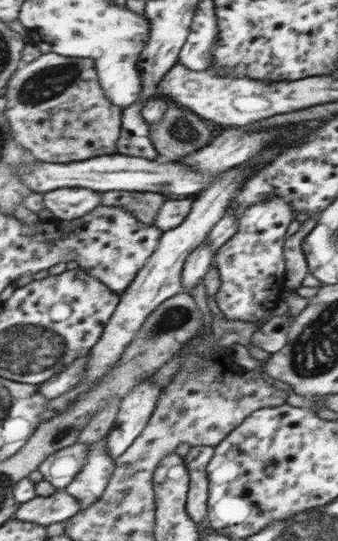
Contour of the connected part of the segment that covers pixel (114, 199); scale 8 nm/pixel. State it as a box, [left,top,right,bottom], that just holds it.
[102,191,164,225]

